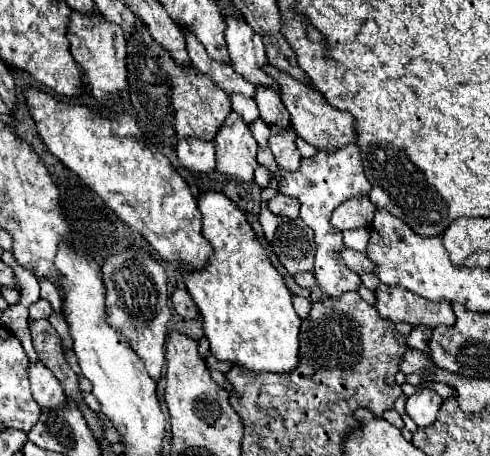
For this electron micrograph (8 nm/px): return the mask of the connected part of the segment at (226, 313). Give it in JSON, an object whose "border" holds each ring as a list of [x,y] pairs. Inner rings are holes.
{"border":[[[204,192],[198,196],[198,208],[202,212],[202,236],[212,246],[212,256],[202,270],[190,270],[180,266],[180,274],[188,294],[198,306],[204,320],[204,336],[210,340],[210,350],[218,360],[238,362],[252,372],[292,372],[298,364],[298,328],[300,316],[292,306],[292,294],[286,288],[280,272],[272,266],[266,250],[256,240],[244,212],[230,202],[222,192]]]}

